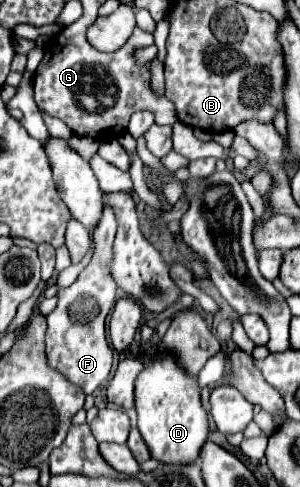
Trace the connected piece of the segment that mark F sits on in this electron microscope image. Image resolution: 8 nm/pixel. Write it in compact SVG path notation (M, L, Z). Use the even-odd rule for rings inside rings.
M105 208L99 226L93 230L95 252L91 262L69 288L59 290L57 308L51 314L47 314L45 344L47 344L49 366L59 370L69 382L81 386L85 394L93 394L105 382L113 364L113 352L105 340L105 318L117 298L117 288L115 288L117 284L109 274L115 230L117 230L117 220L113 208Z

